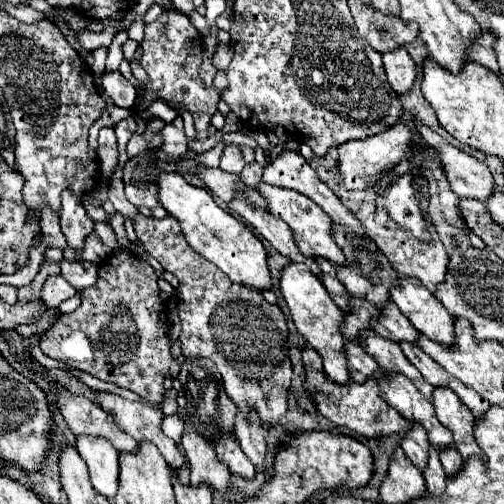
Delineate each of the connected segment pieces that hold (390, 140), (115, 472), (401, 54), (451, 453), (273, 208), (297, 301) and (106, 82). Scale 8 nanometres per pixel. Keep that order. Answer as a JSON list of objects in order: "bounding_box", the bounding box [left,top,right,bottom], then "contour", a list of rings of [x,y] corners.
[{"bounding_box":[337,118,421,190],"contour":[[[405,118],[403,124],[395,124],[395,126],[391,126],[389,130],[385,130],[381,134],[369,136],[365,140],[351,140],[351,142],[341,144],[337,150],[339,150],[339,172],[341,172],[343,188],[347,188],[347,190],[365,188],[371,182],[371,176],[399,164],[405,158],[407,148],[411,148],[411,136],[421,140],[421,136],[419,136],[417,128],[413,126],[413,122],[409,118]]]},{"bounding_box":[75,434,119,500],"contour":[[[77,434],[75,446],[89,466],[93,488],[111,500],[117,492],[117,476],[119,476],[119,462],[113,444],[103,436]]]},{"bounding_box":[383,46,417,94],"contour":[[[403,46],[395,48],[391,52],[383,52],[383,68],[387,72],[387,80],[389,80],[391,88],[397,94],[403,94],[413,86],[417,72],[415,72],[415,64],[413,64],[411,56],[407,54],[407,50]]]},{"bounding_box":[439,446,463,476],"contour":[[[453,446],[451,448],[441,448],[439,450],[439,460],[441,460],[447,476],[457,474],[461,470],[461,466],[463,466],[463,458],[461,458],[459,450],[453,448]]]},{"bounding_box":[255,182,343,264],"contour":[[[259,182],[259,186],[255,188],[267,202],[269,202],[269,212],[273,216],[279,216],[281,220],[285,220],[293,232],[293,240],[299,246],[299,250],[309,258],[313,256],[321,256],[333,264],[343,264],[343,252],[339,252],[339,246],[331,240],[331,220],[329,216],[307,196],[289,190],[289,188],[277,188],[265,182]]]},{"bounding_box":[279,264,349,384],"contour":[[[289,264],[281,270],[281,280],[279,280],[279,288],[281,288],[281,296],[287,302],[287,308],[291,312],[291,318],[297,326],[297,330],[303,334],[303,338],[321,354],[323,358],[323,370],[325,374],[337,382],[337,384],[345,384],[349,380],[349,372],[345,366],[345,356],[343,356],[343,344],[345,338],[339,332],[339,324],[343,320],[343,312],[339,310],[339,306],[335,306],[335,302],[329,298],[327,290],[323,288],[321,280],[307,270],[307,266],[303,264]]]},{"bounding_box":[101,72,135,108],"contour":[[[111,72],[111,74],[103,74],[101,76],[101,88],[107,92],[107,96],[111,96],[113,104],[119,108],[131,108],[135,102],[135,88],[129,80],[125,80],[121,76],[121,72]]]}]

